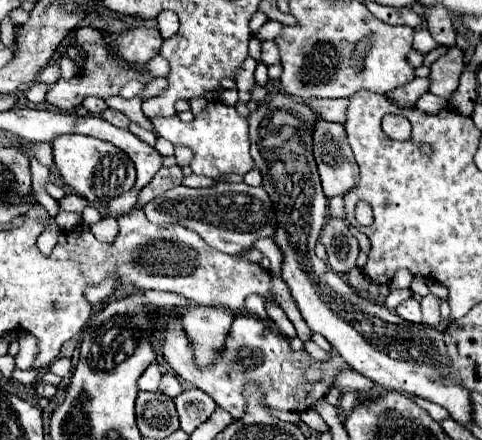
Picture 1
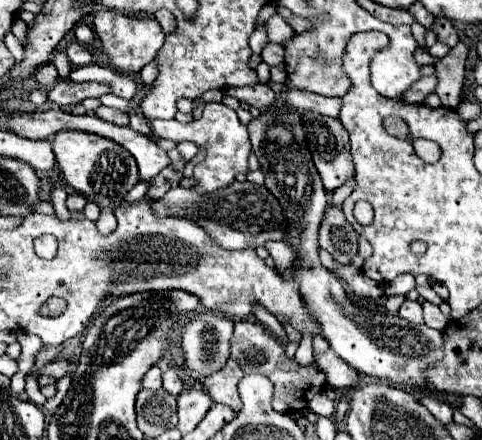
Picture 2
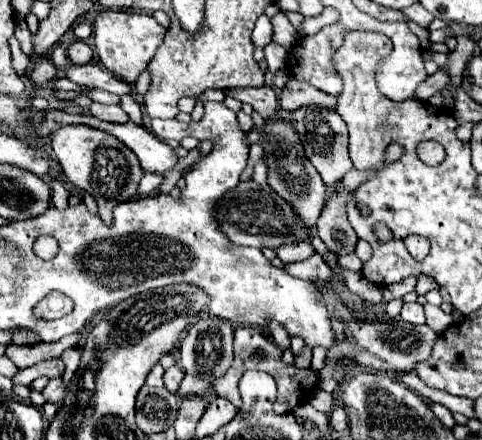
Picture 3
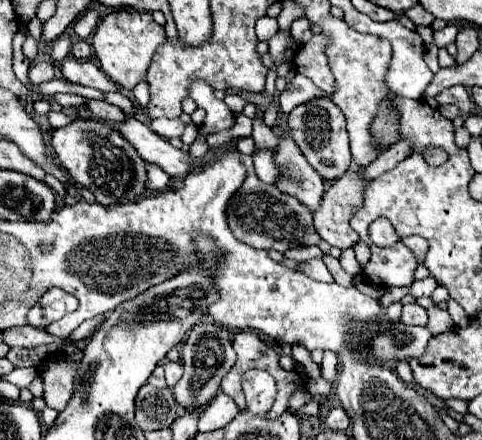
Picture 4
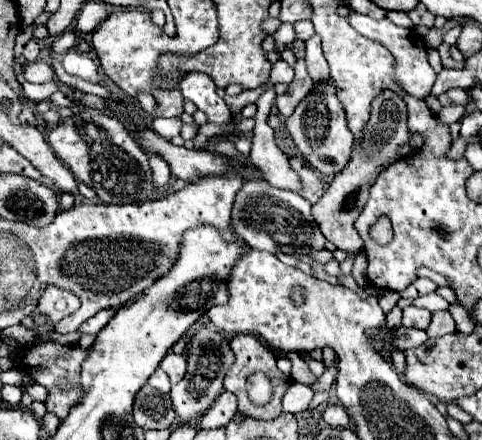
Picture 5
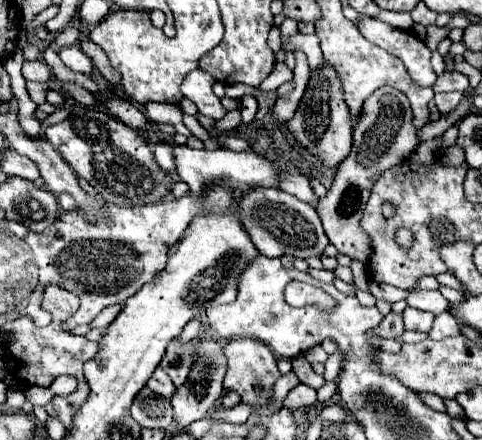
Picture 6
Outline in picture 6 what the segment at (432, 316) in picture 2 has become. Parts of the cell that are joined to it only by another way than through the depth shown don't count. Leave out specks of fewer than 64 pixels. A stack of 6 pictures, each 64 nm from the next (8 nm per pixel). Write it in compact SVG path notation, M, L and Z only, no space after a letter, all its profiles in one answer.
M442 312L434 318L432 330L428 332L428 336L432 340L442 340L448 336L460 336L460 328L458 328L458 320L450 314L450 312Z

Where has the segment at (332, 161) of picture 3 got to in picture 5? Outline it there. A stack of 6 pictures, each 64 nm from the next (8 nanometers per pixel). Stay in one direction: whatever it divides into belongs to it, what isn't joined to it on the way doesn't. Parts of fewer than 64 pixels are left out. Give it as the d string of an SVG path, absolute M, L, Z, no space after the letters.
M332 82L316 84L314 94L306 96L302 104L294 110L294 114L286 120L286 128L290 130L296 148L310 162L314 170L332 176L338 174L348 164L354 138L346 126L346 114L340 100L336 98L336 88Z

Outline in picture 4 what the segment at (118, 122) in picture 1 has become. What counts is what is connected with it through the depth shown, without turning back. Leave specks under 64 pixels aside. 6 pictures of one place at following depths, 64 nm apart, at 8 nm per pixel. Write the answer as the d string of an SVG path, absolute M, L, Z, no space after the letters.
M90 100L88 108L98 120L110 120L110 122L124 122L126 120L126 114L118 106L102 102L102 100Z

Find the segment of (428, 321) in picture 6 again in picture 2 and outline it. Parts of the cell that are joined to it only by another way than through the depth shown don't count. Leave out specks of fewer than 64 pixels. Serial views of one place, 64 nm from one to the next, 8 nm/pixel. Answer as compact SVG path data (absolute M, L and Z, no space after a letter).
M406 300L406 302L400 306L398 314L400 314L404 320L414 322L414 324L422 324L422 322L424 322L424 320L422 320L422 304L420 304L420 302L414 302L414 300Z

